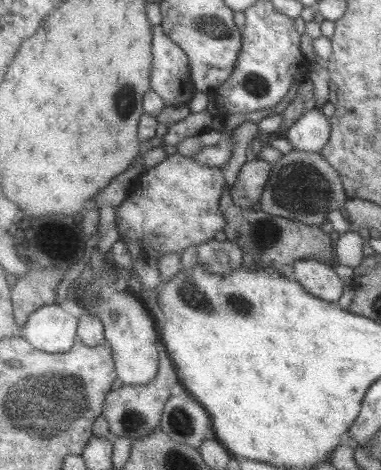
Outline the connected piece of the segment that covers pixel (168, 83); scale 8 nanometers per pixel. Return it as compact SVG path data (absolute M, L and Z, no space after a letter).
M161 24L152 25L151 90L159 95L165 104L188 105L196 95L191 78L189 59L185 52L165 35Z

